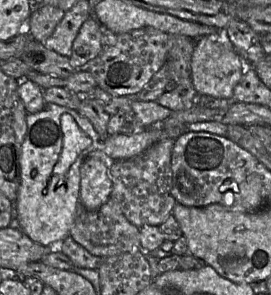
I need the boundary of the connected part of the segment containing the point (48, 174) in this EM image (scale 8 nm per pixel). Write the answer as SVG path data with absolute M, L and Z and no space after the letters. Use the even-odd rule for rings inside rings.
M46 103L38 113L28 114L27 131L20 158L21 184L17 205L20 230L34 242L56 248L66 237L78 213L80 202L80 167L95 150L103 152L108 161L134 158L164 138L176 140L187 127L167 128L164 121L129 134L101 136L91 122L77 111Z

